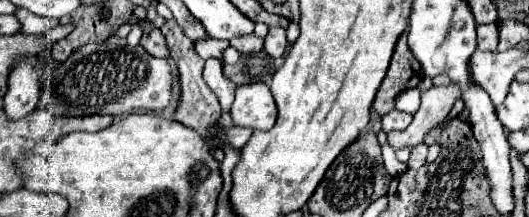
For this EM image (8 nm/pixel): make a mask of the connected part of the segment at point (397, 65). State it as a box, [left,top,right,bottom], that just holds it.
[373,31,423,117]

